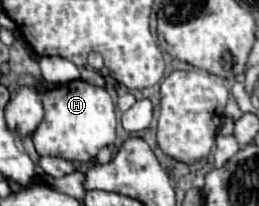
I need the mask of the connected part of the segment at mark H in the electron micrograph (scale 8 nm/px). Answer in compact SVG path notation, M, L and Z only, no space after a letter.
M70 81L42 95L44 119L32 133L38 155L52 155L62 159L92 161L96 153L110 145L116 137L116 111L114 103L104 87L90 85L86 81Z

